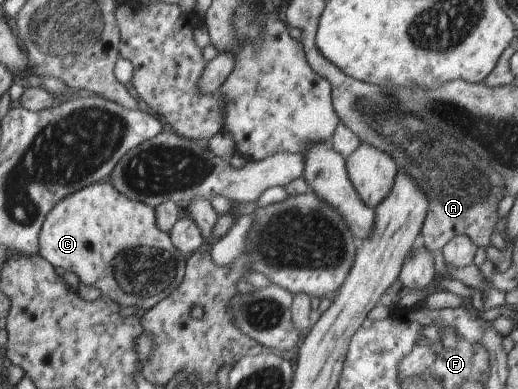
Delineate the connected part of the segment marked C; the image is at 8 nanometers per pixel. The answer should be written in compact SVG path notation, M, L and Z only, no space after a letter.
M108 180L72 194L49 213L40 232L40 254L54 267L74 272L80 283L97 287L103 296L114 300L121 308L136 306L147 311L181 286L189 259L173 244L171 234L160 229L155 207L127 198Z

